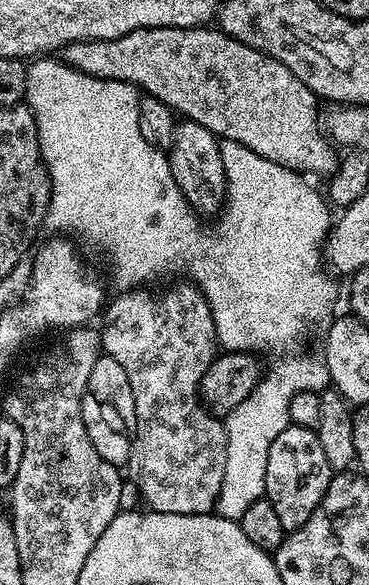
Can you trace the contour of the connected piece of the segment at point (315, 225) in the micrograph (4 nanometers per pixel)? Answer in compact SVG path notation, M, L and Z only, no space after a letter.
M38 57L27 66L26 98L24 103L34 114L36 129L38 130L40 153L42 154L46 171L50 175L50 208L46 210L45 226L47 228L51 227L54 230L51 232L61 233L63 236L73 237L75 240L83 239L88 246L95 247L98 251L103 251L110 258L110 271L114 274L114 283L118 286L118 289L142 289L147 285L153 284L150 282L153 279L160 278L161 275L185 276L189 282L202 291L202 296L204 296L210 306L210 312L214 318L214 338L217 346L223 352L249 351L251 353L263 353L262 351L267 351L274 358L270 363L270 367L268 363L268 366L265 368L262 378L259 379L256 385L256 389L252 389L252 393L248 393L248 397L244 401L240 401L240 405L236 405L236 409L232 409L224 419L226 429L226 468L224 469L224 481L220 485L216 511L217 514L222 515L225 519L240 521L244 517L245 511L252 505L252 501L265 496L268 449L272 449L272 441L276 441L276 437L280 437L280 433L284 433L284 429L291 426L288 405L292 405L292 397L296 397L296 393L301 391L321 393L331 386L330 374L325 362L319 356L317 359L316 356L302 351L302 346L306 343L306 334L309 333L310 327L316 326L317 323L323 322L322 324L325 324L331 318L330 310L333 309L334 302L338 299L338 287L329 279L331 276L324 266L323 247L332 226L332 215L330 219L331 208L328 206L323 192L321 190L318 192L316 188L309 187L302 180L305 178L301 174L289 171L287 167L281 167L264 157L260 157L256 153L252 153L252 149L248 149L244 145L223 142L221 149L224 173L226 174L226 202L224 210L213 220L213 223L215 222L214 231L209 231L202 224L205 222L195 212L191 211L186 199L182 198L180 189L172 177L169 158L165 154L158 155L160 153L159 148L147 143L144 137L139 134L139 100L139 88L133 87L132 84L125 83L124 81L112 81L111 79L97 79L88 73L80 73L76 68L70 67L58 57Z

